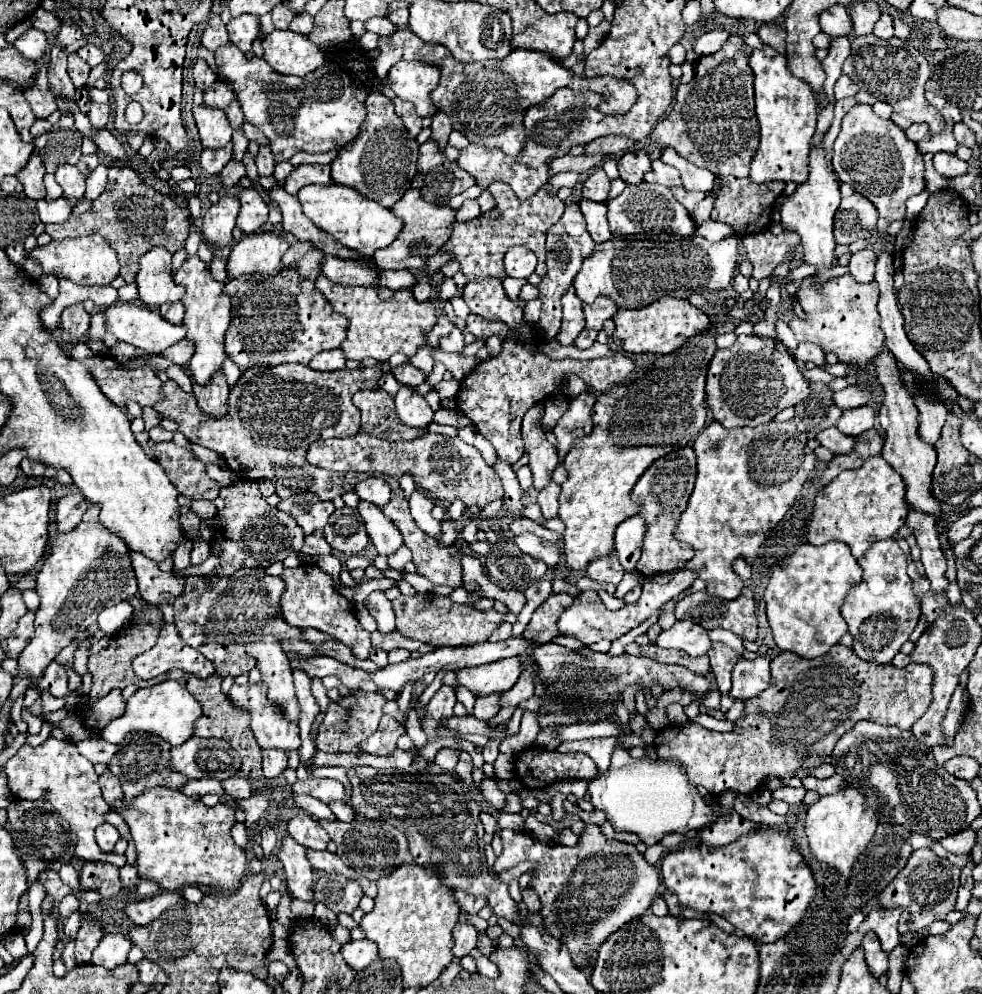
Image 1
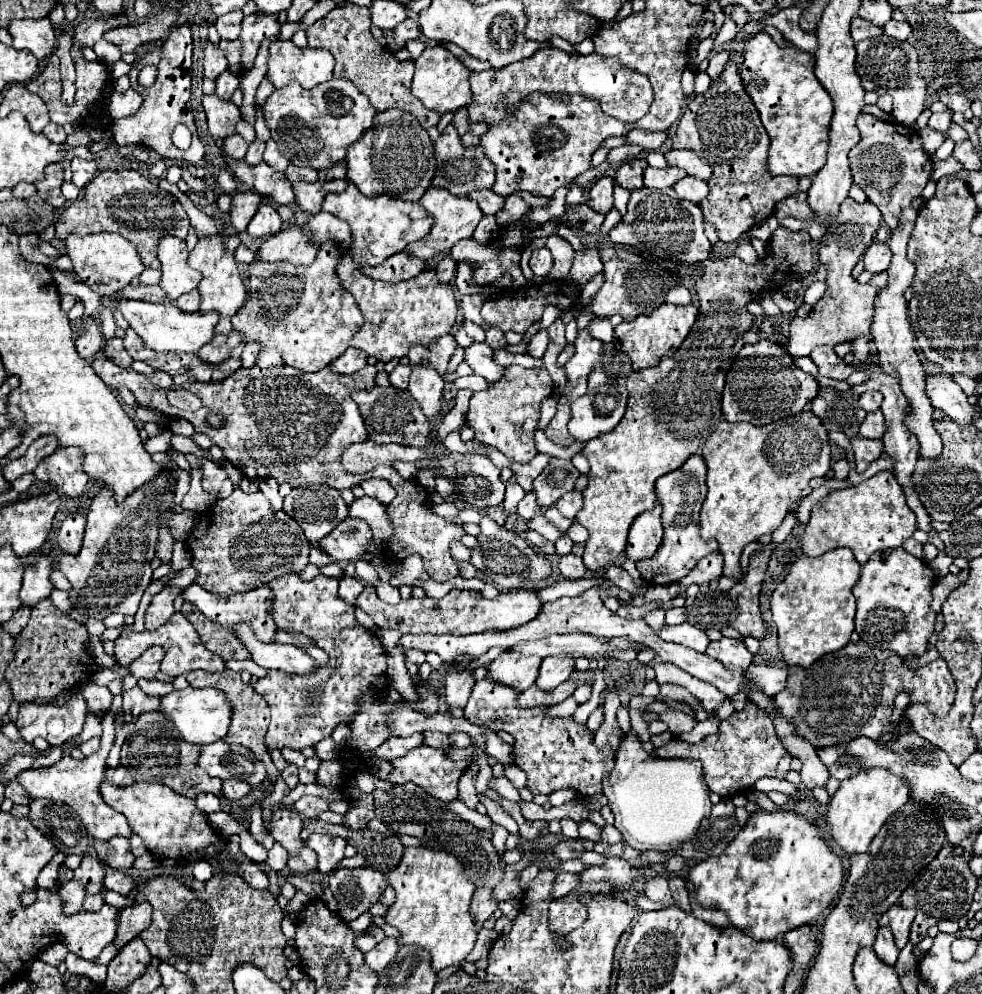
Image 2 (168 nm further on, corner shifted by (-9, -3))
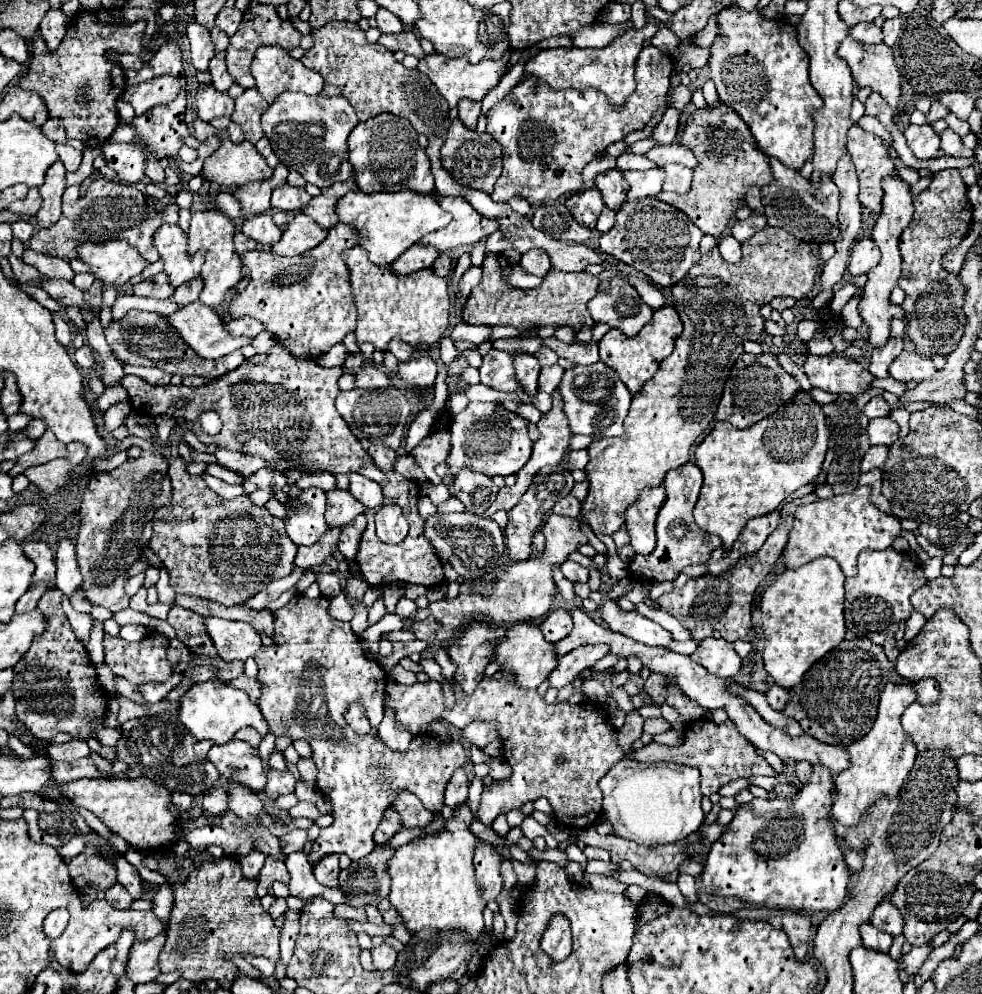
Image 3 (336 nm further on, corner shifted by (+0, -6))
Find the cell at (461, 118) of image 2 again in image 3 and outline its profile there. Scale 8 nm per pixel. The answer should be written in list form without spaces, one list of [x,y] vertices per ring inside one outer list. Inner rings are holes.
[[[460,100],[458,118],[464,122],[464,126],[476,128],[476,120],[480,116],[480,108],[482,108],[482,102],[478,102],[478,100]]]

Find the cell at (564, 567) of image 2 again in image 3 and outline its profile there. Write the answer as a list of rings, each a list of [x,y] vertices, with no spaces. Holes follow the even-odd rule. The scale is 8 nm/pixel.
[[[566,560],[562,566],[560,566],[562,574],[570,580],[570,582],[588,582],[588,570],[572,560]]]

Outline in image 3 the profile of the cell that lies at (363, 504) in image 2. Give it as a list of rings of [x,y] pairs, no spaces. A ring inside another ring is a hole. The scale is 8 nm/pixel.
[[[328,490],[326,492],[326,522],[328,526],[346,526],[350,524],[358,514],[362,514],[366,508],[354,500],[354,496],[348,490]]]

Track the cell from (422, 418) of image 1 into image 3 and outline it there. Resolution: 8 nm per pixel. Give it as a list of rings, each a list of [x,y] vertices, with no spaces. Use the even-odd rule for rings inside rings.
[[[416,350],[408,362],[398,364],[398,374],[410,388],[430,388],[436,380],[436,362],[430,354]]]

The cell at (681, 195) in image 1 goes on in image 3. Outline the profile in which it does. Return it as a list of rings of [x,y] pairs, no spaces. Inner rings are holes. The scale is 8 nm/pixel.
[[[664,164],[660,166],[666,172],[664,178],[664,190],[666,192],[676,192],[676,194],[684,194],[688,192],[690,184],[692,184],[692,170],[680,164]]]

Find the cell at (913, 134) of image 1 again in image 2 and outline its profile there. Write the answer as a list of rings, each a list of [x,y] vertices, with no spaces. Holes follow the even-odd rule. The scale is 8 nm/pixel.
[[[933,113],[929,123],[927,123],[931,129],[935,131],[941,131],[941,133],[947,133],[949,127],[951,127],[951,117],[947,113]]]

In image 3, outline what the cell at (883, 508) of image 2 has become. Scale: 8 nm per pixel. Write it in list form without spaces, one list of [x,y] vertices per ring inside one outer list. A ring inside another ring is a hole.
[[[858,486],[852,494],[840,494],[828,500],[816,500],[808,506],[798,506],[794,528],[784,548],[786,568],[798,568],[814,558],[834,558],[846,576],[856,576],[856,558],[860,550],[886,550],[900,536],[900,520],[880,512],[870,502],[870,486]]]

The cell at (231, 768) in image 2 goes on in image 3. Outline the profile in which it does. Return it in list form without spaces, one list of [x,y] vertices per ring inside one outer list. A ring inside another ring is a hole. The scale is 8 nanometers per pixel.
[[[232,740],[228,744],[212,746],[208,758],[218,768],[222,780],[248,784],[256,792],[266,786],[266,766],[258,750],[246,742]]]

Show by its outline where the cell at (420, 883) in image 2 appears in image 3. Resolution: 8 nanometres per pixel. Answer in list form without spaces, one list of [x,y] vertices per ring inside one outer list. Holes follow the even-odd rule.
[[[466,800],[454,808],[452,818],[444,820],[444,828],[436,834],[422,834],[396,848],[392,860],[388,862],[392,878],[392,892],[388,898],[412,934],[432,926],[436,930],[462,928],[468,936],[476,938],[484,930],[482,910],[486,908],[486,902],[480,896],[480,884],[476,882],[472,864],[478,842],[478,838],[470,832],[470,824],[474,820],[476,818]]]

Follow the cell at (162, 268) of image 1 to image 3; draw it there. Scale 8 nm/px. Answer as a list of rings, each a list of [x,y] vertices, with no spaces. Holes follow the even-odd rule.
[[[162,224],[154,234],[154,246],[160,252],[160,256],[164,260],[164,272],[170,276],[174,286],[180,286],[180,284],[184,284],[200,274],[200,268],[204,264],[204,254],[196,252],[194,256],[190,256],[186,252],[188,250],[188,234],[178,224]]]

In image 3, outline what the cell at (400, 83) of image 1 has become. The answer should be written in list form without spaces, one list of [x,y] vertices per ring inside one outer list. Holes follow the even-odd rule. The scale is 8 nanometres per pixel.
[[[506,52],[500,60],[488,60],[482,58],[478,64],[470,64],[466,56],[460,56],[460,58],[450,58],[450,56],[442,56],[442,54],[432,54],[432,56],[426,56],[424,60],[420,60],[418,64],[418,70],[422,74],[426,74],[432,84],[440,90],[440,94],[448,100],[450,108],[454,108],[462,98],[468,98],[468,100],[482,100],[492,88],[498,86],[500,78],[508,72],[508,66],[510,66],[510,56],[512,52]]]

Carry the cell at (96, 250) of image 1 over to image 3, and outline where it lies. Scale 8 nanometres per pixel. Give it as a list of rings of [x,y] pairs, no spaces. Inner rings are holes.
[[[110,240],[100,244],[80,244],[80,258],[92,266],[92,274],[102,278],[104,284],[126,284],[132,276],[140,274],[148,262],[126,240]]]

